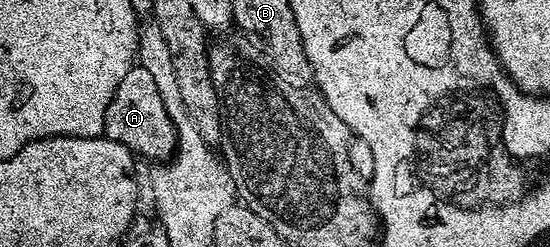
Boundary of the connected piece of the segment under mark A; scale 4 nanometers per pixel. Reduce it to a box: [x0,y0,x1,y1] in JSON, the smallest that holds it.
[103,63,179,163]

